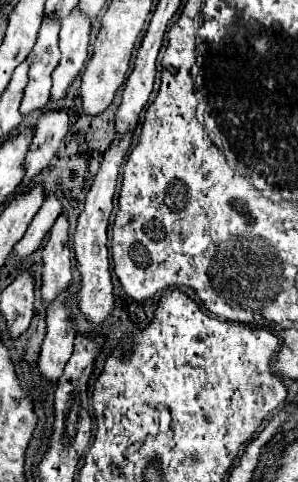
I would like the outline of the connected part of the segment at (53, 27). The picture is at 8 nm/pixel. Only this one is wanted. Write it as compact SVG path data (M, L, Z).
M45 16L37 42L27 56L29 62L29 82L25 86L25 96L21 102L21 114L29 116L49 104L51 92L51 72L57 68L59 52L59 28L61 22L55 16Z

